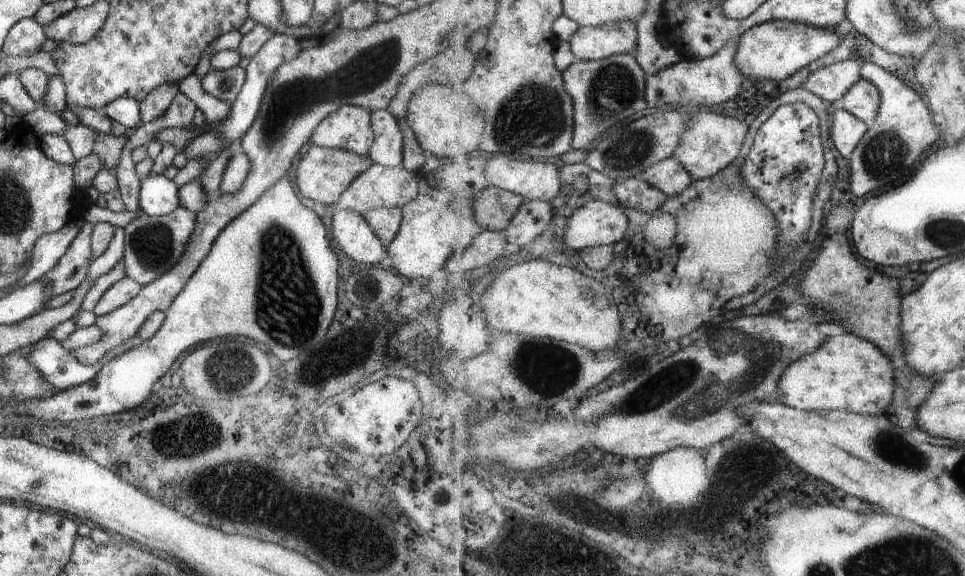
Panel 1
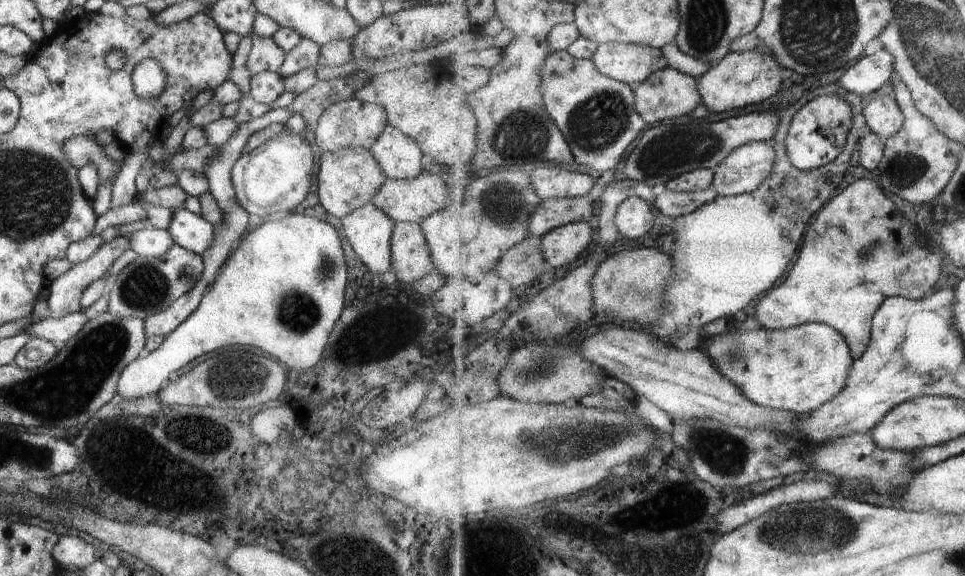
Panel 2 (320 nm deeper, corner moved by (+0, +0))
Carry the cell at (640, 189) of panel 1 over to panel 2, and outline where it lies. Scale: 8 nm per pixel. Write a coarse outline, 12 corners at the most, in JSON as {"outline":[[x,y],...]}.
{"outline":[[714,187],[676,192],[652,189],[654,206],[673,219],[692,214],[720,198]]}

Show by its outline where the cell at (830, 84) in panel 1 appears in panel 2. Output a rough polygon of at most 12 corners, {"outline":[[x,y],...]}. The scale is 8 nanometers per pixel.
{"outline":[[885,47],[839,78],[861,98],[889,84],[896,56]]}

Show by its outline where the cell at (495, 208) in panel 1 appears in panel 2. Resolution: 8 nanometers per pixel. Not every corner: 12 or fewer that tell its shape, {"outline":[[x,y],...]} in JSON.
{"outline":[[586,197],[542,199],[529,237],[571,222],[594,224]]}

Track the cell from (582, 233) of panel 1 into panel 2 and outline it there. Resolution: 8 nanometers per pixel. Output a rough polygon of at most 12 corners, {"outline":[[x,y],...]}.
{"outline":[[637,196],[618,206],[619,237],[637,240],[653,230],[654,205]]}

